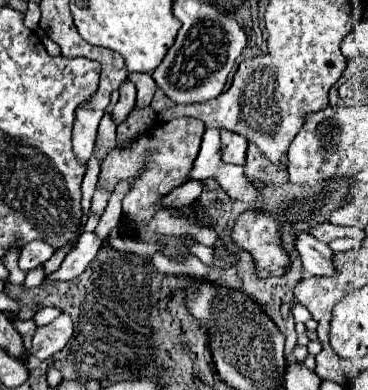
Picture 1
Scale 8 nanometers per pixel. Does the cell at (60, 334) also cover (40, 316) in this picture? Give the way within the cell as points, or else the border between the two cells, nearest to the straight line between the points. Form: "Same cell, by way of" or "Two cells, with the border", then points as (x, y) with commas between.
Two cells, with the border (39, 327), (47, 326), (48, 324), (50, 324), (50, 322), (53, 322), (56, 318), (58, 318), (60, 314), (64, 313)

